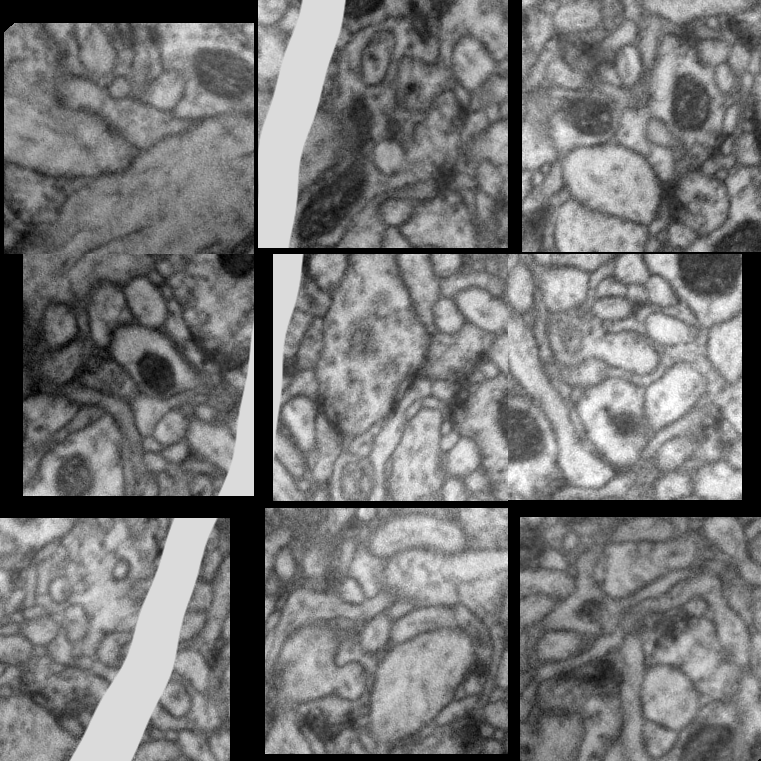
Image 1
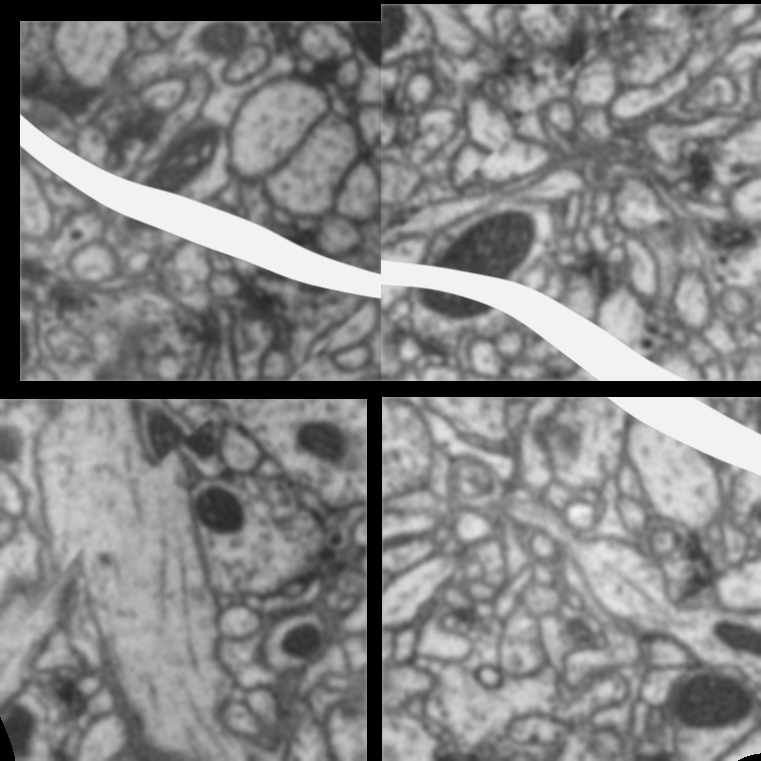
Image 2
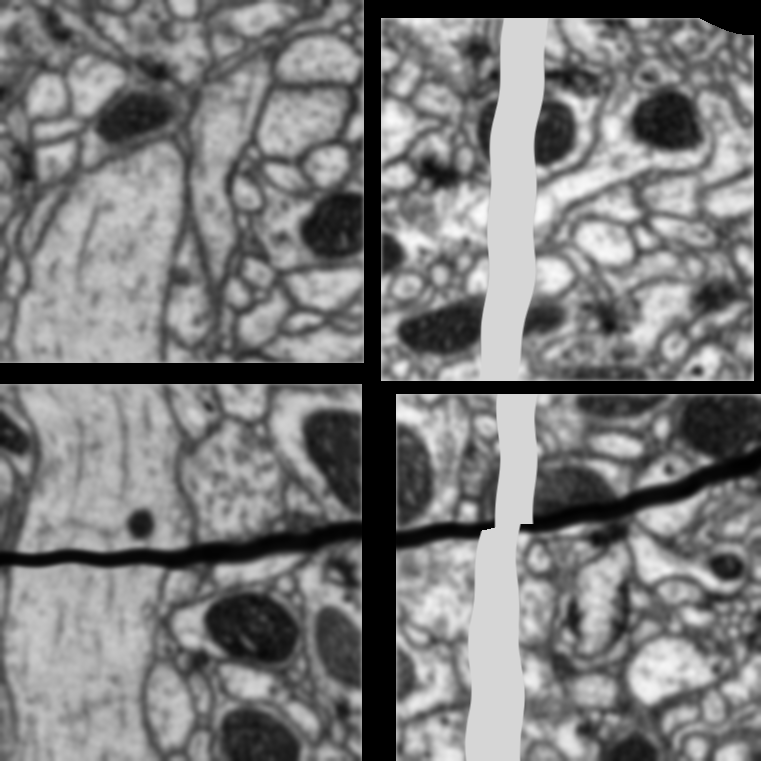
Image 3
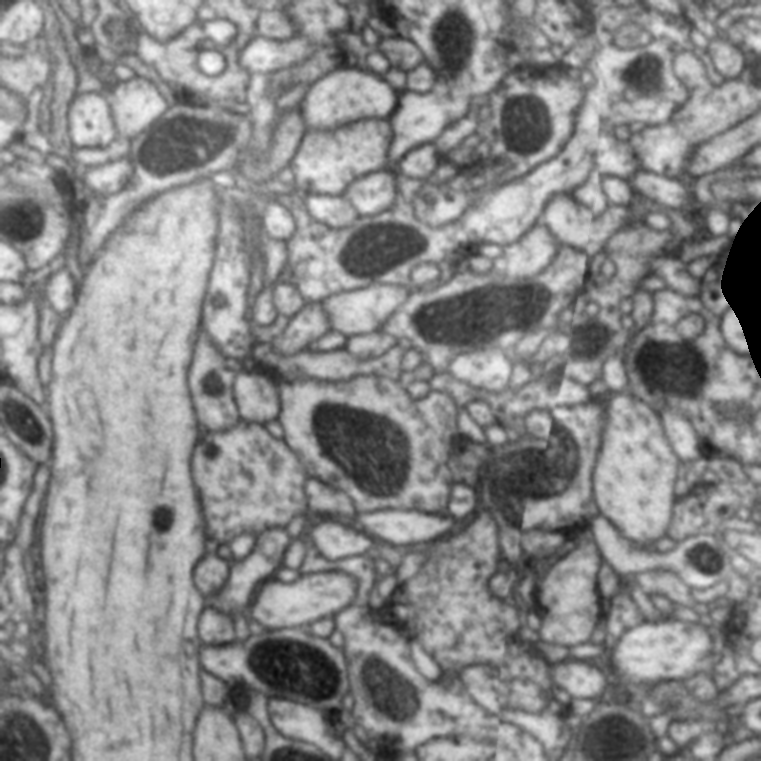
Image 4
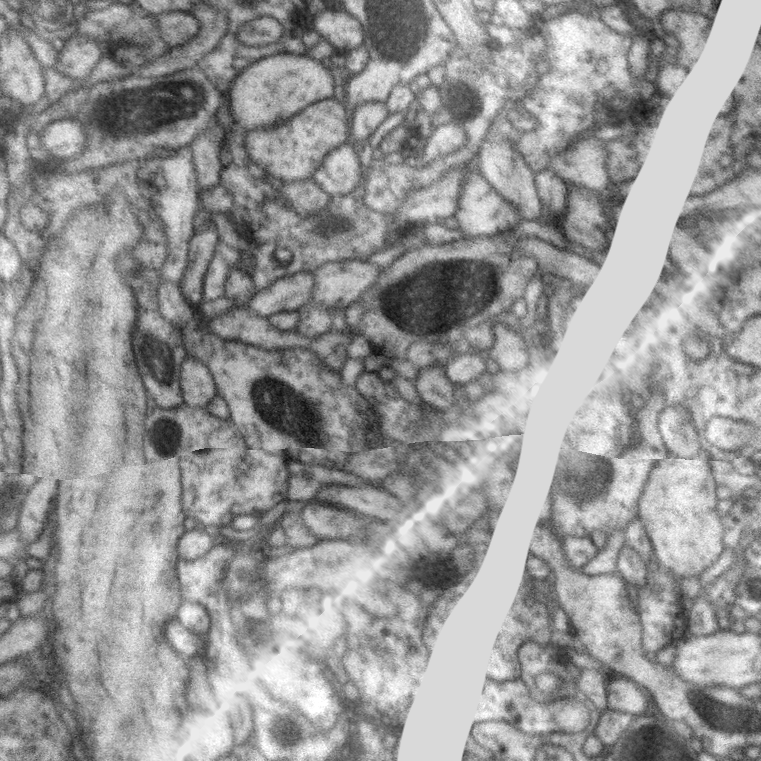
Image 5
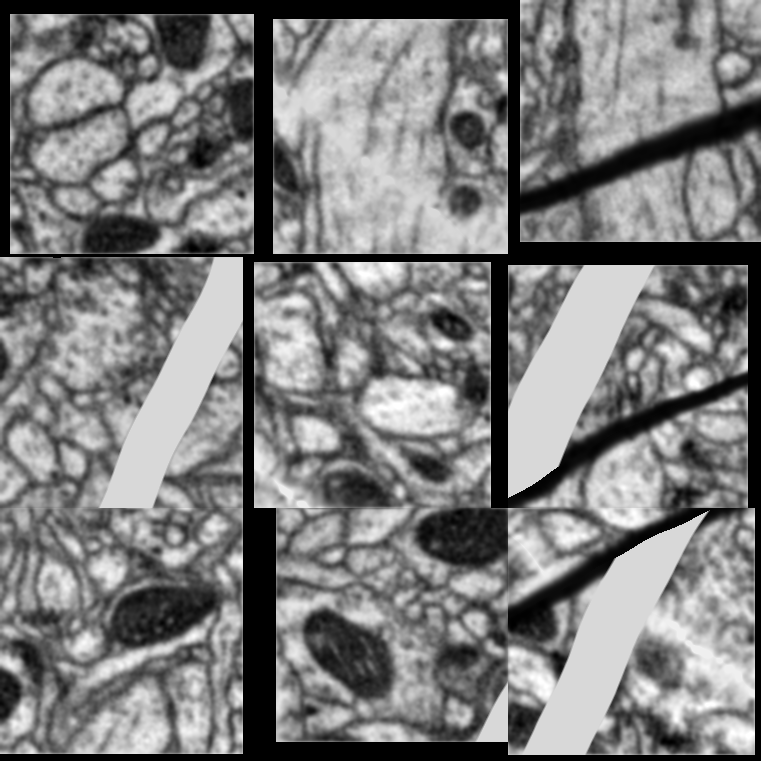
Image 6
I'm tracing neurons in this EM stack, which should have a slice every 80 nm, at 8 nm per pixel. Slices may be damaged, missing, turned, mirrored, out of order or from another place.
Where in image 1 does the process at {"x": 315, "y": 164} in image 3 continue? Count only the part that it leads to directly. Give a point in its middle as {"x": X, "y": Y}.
{"x": 562, "y": 290}

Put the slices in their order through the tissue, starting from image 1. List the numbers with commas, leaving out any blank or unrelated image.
1, 2, 5, 6, 4, 3

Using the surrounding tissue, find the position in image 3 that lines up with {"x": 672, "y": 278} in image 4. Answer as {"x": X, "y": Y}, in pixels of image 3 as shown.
{"x": 703, "y": 326}

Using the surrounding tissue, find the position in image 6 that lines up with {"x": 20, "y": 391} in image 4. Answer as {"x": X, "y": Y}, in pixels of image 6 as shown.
{"x": 280, "y": 140}

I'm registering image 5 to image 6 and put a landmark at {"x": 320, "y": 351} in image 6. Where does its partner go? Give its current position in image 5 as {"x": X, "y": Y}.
{"x": 634, "y": 623}

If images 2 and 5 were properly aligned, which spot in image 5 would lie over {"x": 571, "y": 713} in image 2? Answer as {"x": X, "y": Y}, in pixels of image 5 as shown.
{"x": 528, "y": 728}

